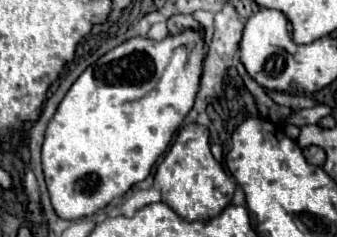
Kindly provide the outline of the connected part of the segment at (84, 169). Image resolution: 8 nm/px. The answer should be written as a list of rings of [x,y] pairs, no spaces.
[[[184,29],[162,41],[132,37],[102,55],[70,87],[54,117],[50,119],[42,145],[42,169],[52,207],[60,219],[82,219],[104,209],[112,199],[122,197],[132,185],[144,181],[156,159],[168,149],[184,117],[192,111],[200,91],[200,77],[206,57],[204,31]]]

